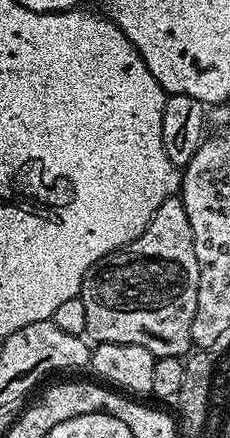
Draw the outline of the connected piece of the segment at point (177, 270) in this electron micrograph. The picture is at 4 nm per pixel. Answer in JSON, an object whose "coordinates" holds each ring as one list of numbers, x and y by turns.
{"coordinates":[[173,195,157,206,157,214,153,214,149,226,145,226,136,240,105,254,105,258,98,260,85,274,78,298,85,302,86,335,100,344,129,342,133,346,145,346,156,358,186,357,193,348,191,331,193,314,197,314,198,289,199,267,197,250,193,246,193,226,189,226,189,214,185,214,182,199]]}

